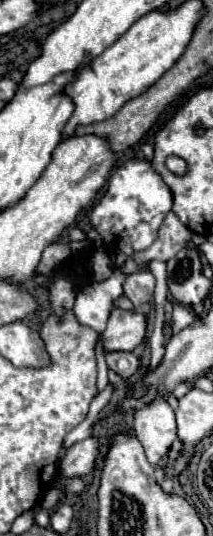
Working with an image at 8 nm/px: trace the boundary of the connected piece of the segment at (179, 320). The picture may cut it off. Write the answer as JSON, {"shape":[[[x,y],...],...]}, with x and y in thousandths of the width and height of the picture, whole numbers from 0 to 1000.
{"shape":[[[812,563],[812,619],[840,619],[878,604],[897,604],[897,597],[915,597],[915,590],[840,563]]]}

